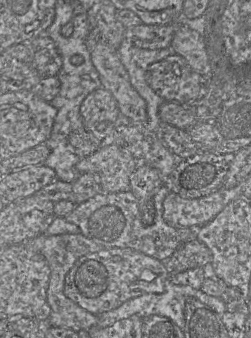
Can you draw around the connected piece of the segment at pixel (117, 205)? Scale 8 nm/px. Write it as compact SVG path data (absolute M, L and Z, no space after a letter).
M163 184L155 194L155 219L151 225L145 225L142 222L138 201L131 191L119 193L99 193L91 199L77 205L73 212L64 218L66 218L68 222L76 224L85 237L101 245L103 248L130 248L140 251L159 261L164 261L184 243L191 239L197 239L194 237L192 229L173 227L165 222L163 218L163 201L169 193L170 190Z

